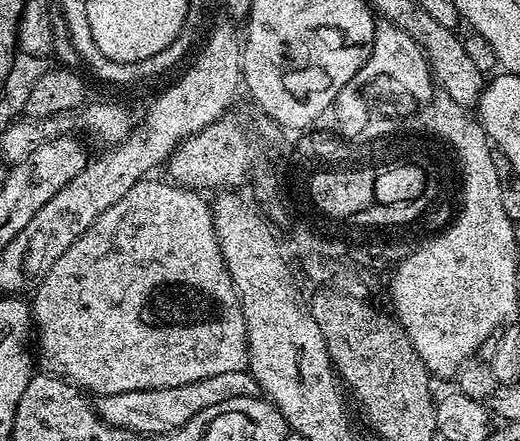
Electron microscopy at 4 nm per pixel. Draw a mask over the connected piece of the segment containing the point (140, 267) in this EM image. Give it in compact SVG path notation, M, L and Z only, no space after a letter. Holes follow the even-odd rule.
M155 178L138 180L133 190L129 190L129 194L121 198L121 202L113 202L113 206L109 206L109 210L105 210L105 214L100 215L101 222L93 222L93 226L88 231L88 238L77 238L70 246L62 249L54 257L53 263L46 269L45 275L34 289L36 292L35 300L33 299L33 328L37 333L37 360L38 363L39 360L43 363L42 371L58 376L96 397L125 394L129 390L185 386L189 382L213 378L213 374L244 371L249 364L247 323L243 317L243 307L235 283L229 274L215 233L211 204L203 201L198 191L184 188L166 179L163 179L164 181L151 179ZM117 228L127 228L127 236L123 236L123 232L117 238L111 236L111 232L117 232Z

